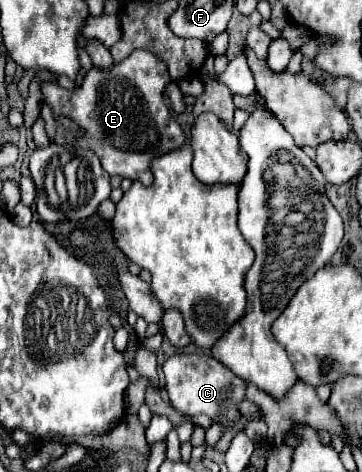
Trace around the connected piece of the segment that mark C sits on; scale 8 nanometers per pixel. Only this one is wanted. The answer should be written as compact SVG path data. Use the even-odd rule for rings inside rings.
M178 353L172 355L162 369L166 375L166 391L170 395L170 403L182 415L208 415L214 421L218 421L222 415L224 427L238 419L238 403L244 399L244 381L220 361L212 359L212 355Z

